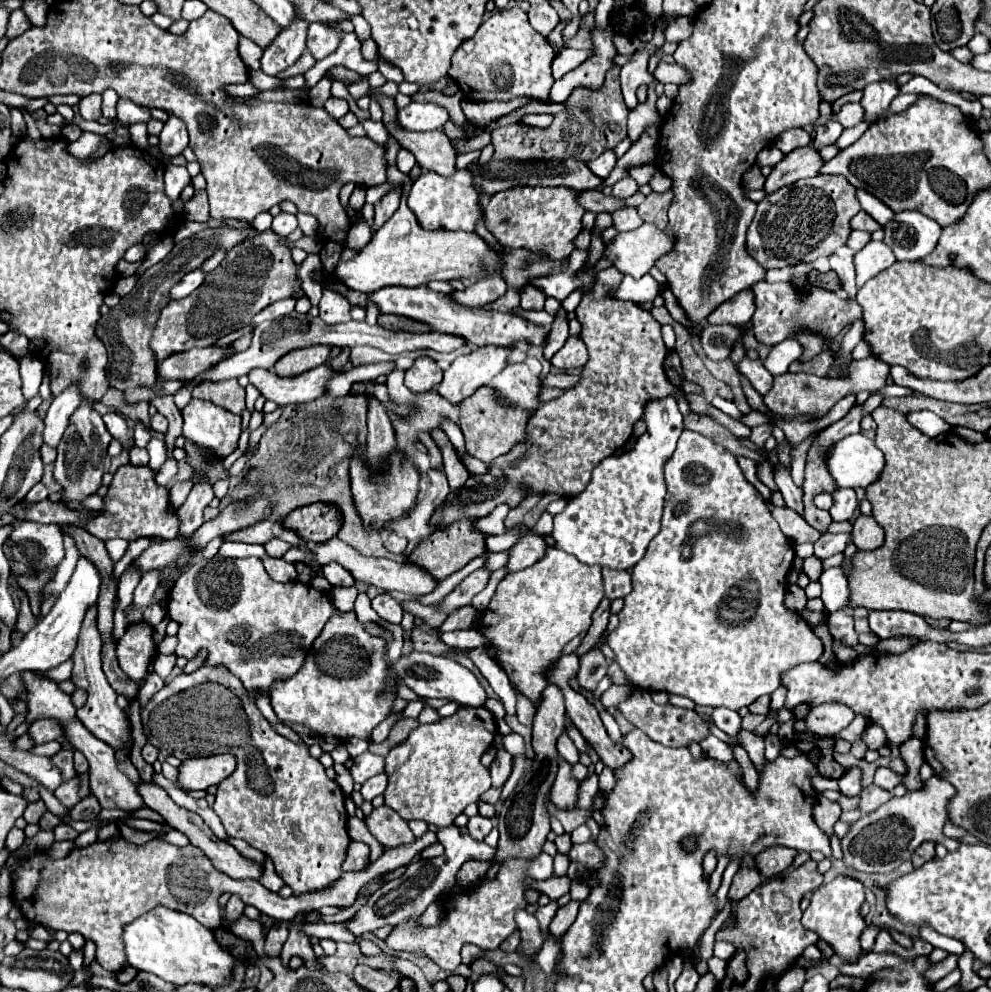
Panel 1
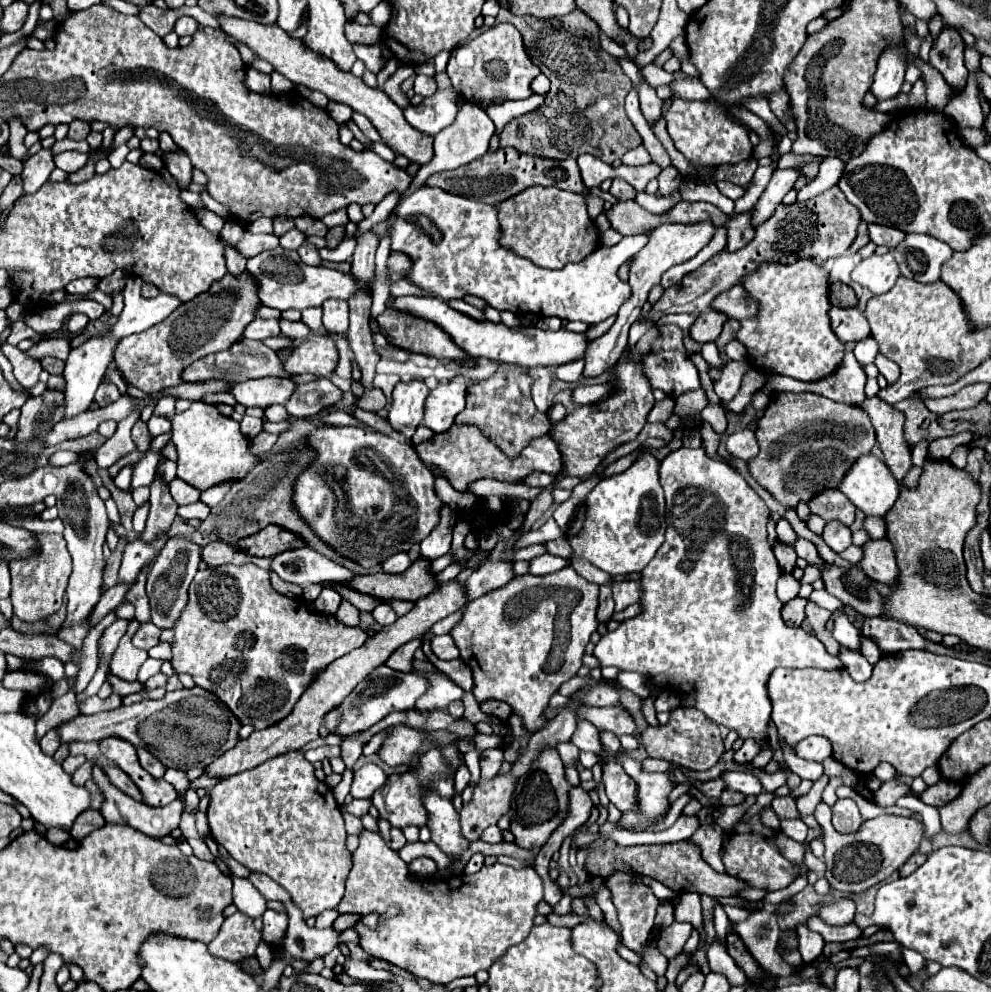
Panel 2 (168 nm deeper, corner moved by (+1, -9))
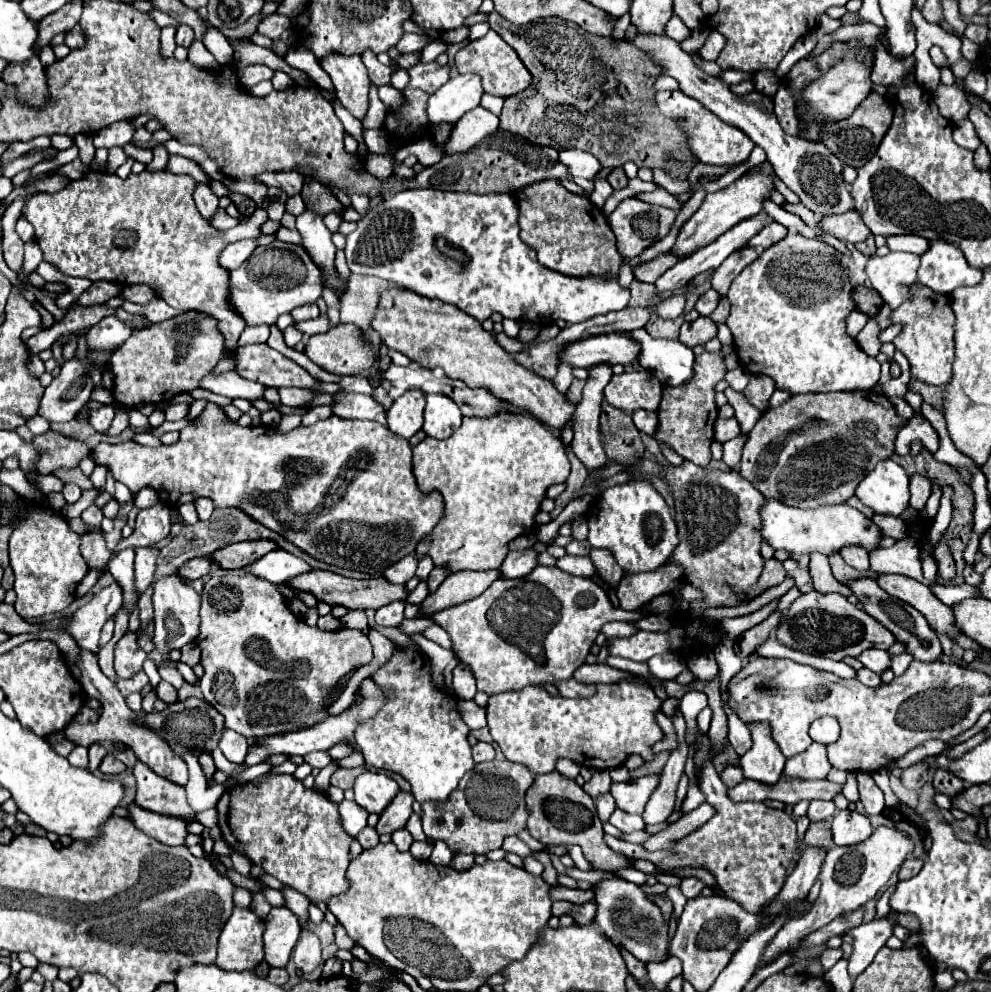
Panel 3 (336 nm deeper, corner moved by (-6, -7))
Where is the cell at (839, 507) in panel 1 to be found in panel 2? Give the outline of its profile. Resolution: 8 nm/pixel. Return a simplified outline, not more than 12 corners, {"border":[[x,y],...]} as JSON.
{"border":[[829,521],[823,541],[835,551],[851,545],[851,529]]}

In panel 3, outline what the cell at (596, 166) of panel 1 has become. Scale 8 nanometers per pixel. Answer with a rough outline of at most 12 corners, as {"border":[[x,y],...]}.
{"border":[[560,149],[570,177],[594,179],[602,169],[592,153]]}

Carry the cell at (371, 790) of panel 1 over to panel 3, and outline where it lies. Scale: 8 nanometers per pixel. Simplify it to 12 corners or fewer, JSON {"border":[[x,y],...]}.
{"border":[[354,801],[338,805],[340,825],[350,837],[366,827],[368,813]]}

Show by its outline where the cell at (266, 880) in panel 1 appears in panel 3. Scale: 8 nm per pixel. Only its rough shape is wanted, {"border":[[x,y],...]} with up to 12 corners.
{"border":[[288,907],[266,919],[264,949],[270,967],[286,967],[300,925]]}

